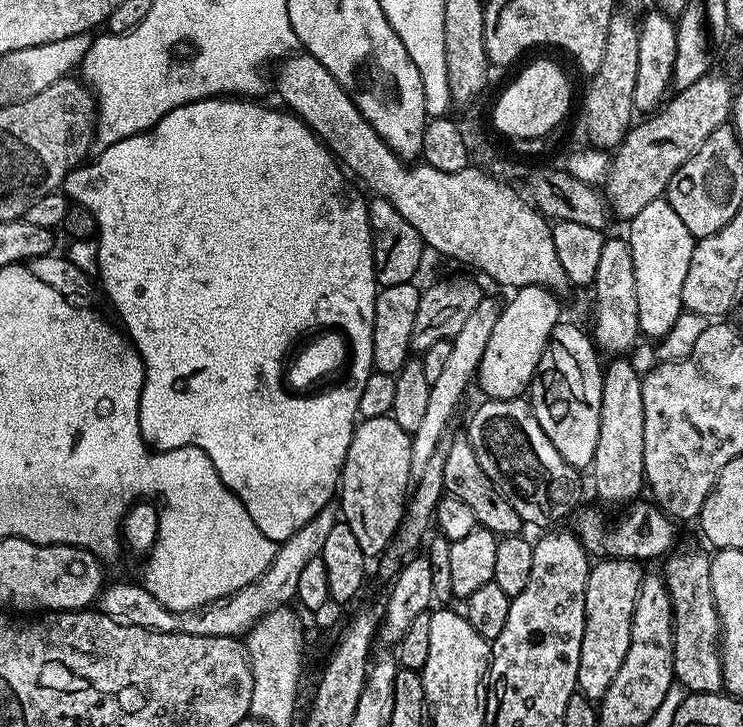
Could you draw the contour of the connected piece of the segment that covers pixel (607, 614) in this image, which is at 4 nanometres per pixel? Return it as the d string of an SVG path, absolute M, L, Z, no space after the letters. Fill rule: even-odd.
M600 558L589 567L584 595L584 633L582 654L578 654L579 695L599 702L606 694L610 682L614 682L618 670L630 650L630 630L634 618L634 602L638 602L638 590L646 572L637 561L623 558Z

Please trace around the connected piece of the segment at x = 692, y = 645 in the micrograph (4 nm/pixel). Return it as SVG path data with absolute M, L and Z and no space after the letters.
M673 551L663 561L662 575L670 590L674 662L672 675L685 693L710 694L723 689L720 661L720 619L714 606L714 589L710 587L710 556L704 552Z

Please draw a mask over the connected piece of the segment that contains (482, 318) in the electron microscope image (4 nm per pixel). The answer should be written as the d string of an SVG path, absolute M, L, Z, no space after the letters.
M488 294L481 295L478 306L474 306L474 311L470 318L466 318L466 323L462 325L462 330L452 340L450 355L446 358L446 363L442 365L442 371L438 378L432 381L430 398L426 405L424 420L418 425L418 430L411 432L412 453L410 454L410 474L413 481L420 479L422 470L425 469L426 462L429 461L435 447L438 446L439 439L444 433L449 431L448 423L452 420L452 414L464 394L464 390L473 382L476 371L480 369L480 359L482 354L486 354L486 342L490 342L490 334L494 334L494 326L500 317L501 301L496 301Z

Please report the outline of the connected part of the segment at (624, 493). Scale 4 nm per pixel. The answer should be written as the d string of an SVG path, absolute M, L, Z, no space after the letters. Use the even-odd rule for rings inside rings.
M612 358L603 369L602 406L598 422L598 446L590 465L592 484L608 504L635 501L646 488L644 479L644 411L642 410L642 376L628 358Z

